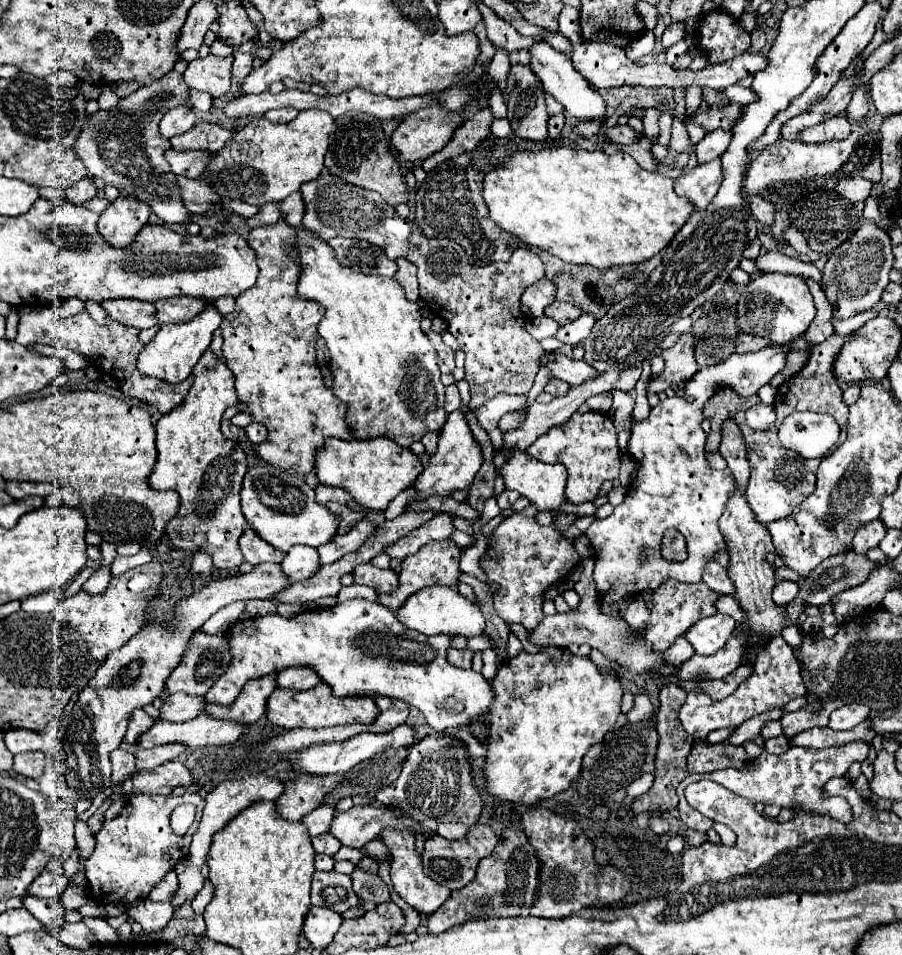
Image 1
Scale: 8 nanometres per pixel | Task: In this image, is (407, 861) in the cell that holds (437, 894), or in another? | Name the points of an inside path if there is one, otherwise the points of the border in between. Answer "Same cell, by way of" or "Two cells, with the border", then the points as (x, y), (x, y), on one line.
Same cell, by way of (420, 879)

